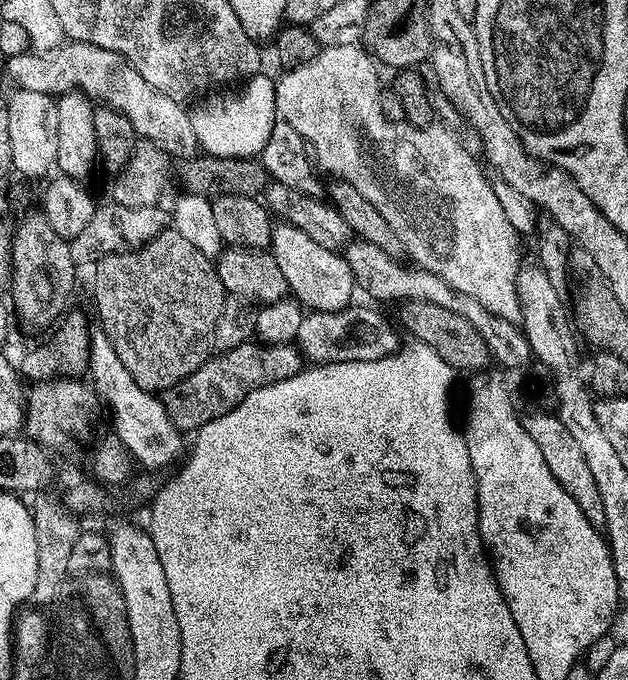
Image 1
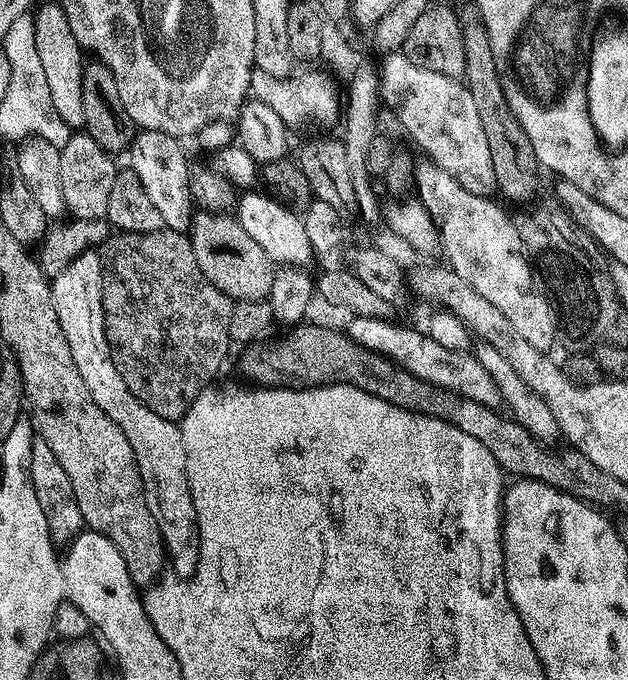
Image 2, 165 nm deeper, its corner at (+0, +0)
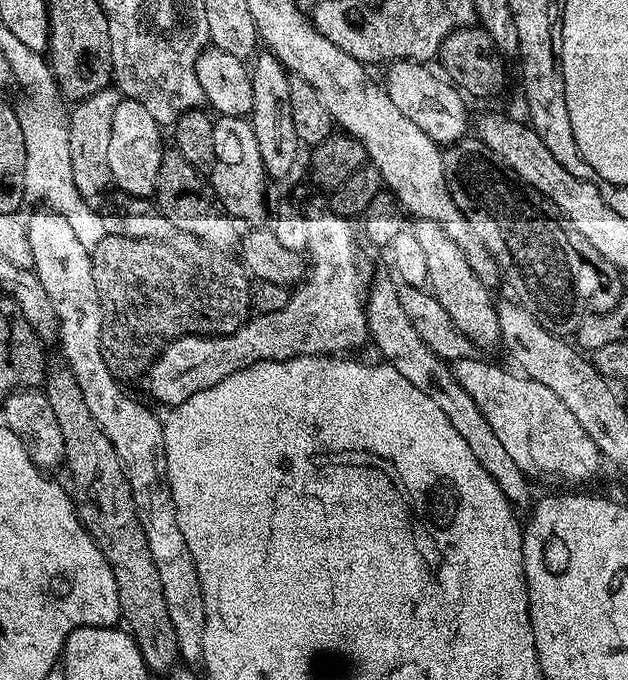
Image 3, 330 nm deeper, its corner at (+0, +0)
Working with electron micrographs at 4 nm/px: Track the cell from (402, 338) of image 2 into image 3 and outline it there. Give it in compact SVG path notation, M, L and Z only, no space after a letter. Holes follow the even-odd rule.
M476 359L455 361L458 382L462 382L466 394L474 398L478 410L482 410L486 422L490 422L503 448L510 453L510 458L514 458L514 462L518 462L525 476L545 476L548 480L584 484L599 474L602 457L598 446L590 434L582 430L582 422L570 414L558 394L542 386L542 382L534 382L523 374L507 372L496 364Z

